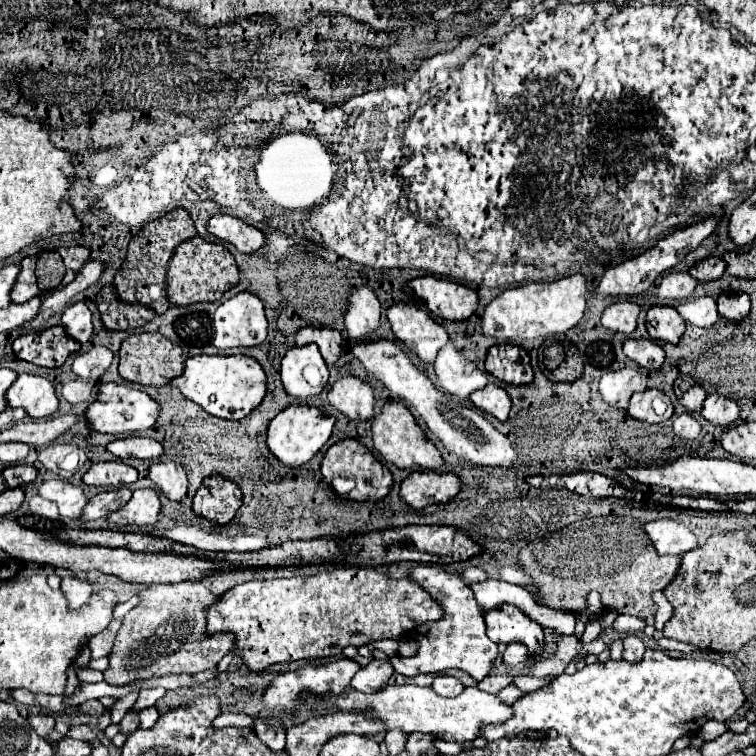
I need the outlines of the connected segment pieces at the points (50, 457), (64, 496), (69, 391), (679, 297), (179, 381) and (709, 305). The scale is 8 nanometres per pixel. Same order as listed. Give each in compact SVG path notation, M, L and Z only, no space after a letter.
M66 443L66 445L50 445L50 447L46 447L46 449L40 451L38 461L40 461L48 471L56 473L58 477L70 477L72 471L64 471L64 469L60 467L60 463L62 463L62 459L64 459L70 451L76 451L76 449L78 449L78 447L76 447L76 445L70 445L70 443Z
M50 479L50 481L44 481L38 489L38 493L44 497L44 499L50 499L58 505L60 509L60 515L62 517L70 517L70 519L78 519L84 505L86 505L86 495L80 487L72 485L70 481L66 479Z
M74 379L74 381L66 381L62 387L62 395L68 403L82 403L82 401L90 401L92 395L92 385L88 381L82 379Z
M670 273L670 275L664 275L662 283L658 285L658 297L662 301L682 303L692 297L696 285L698 281L694 281L688 273Z
M194 355L184 361L184 373L170 381L182 395L198 403L210 415L222 419L244 419L266 395L266 375L260 363L248 355Z
M698 297L694 301L682 303L676 307L676 311L686 323L692 323L696 327L712 327L718 321L716 301L712 297Z

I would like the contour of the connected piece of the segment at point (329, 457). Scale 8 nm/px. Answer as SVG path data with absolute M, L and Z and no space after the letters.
M344 439L334 443L324 459L322 459L322 475L326 483L332 483L334 477L346 477L356 483L356 489L352 491L352 501L380 501L384 499L392 489L392 473L388 467L384 467L360 441L356 439Z

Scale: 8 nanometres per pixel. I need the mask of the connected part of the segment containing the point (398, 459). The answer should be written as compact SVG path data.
M386 403L382 407L382 413L376 415L374 423L372 423L372 439L374 439L376 451L388 463L392 463L400 469L412 467L412 469L422 469L422 471L434 471L444 465L444 459L442 459L440 451L436 449L436 445L426 437L426 433L420 429L420 425L412 417L412 413L402 403Z

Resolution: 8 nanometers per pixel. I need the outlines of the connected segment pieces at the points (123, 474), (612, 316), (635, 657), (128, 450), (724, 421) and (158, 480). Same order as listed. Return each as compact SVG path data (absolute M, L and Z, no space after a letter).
M106 461L106 463L94 463L82 477L86 485L94 487L106 487L106 485L132 485L138 479L138 471L122 461Z
M618 301L602 313L602 325L614 333L624 333L630 337L636 331L636 321L638 321L640 307L630 301Z
M628 635L624 639L624 655L622 655L622 659L628 661L628 663L638 663L638 661L642 661L644 651L646 651L646 647L644 647L642 639L638 635Z
M124 437L116 439L108 445L108 451L120 459L126 457L136 457L136 459L158 459L164 455L164 449L158 441L154 439L144 439L144 437Z
M708 395L706 401L704 401L704 409L700 413L706 421L710 421L712 425L716 427L724 427L728 429L730 425L736 423L738 415L740 415L740 409L738 405L732 401L732 399L726 399L722 395Z
M174 461L166 463L152 463L150 465L150 479L160 487L160 491L170 501L182 501L188 491L188 479L182 465Z

